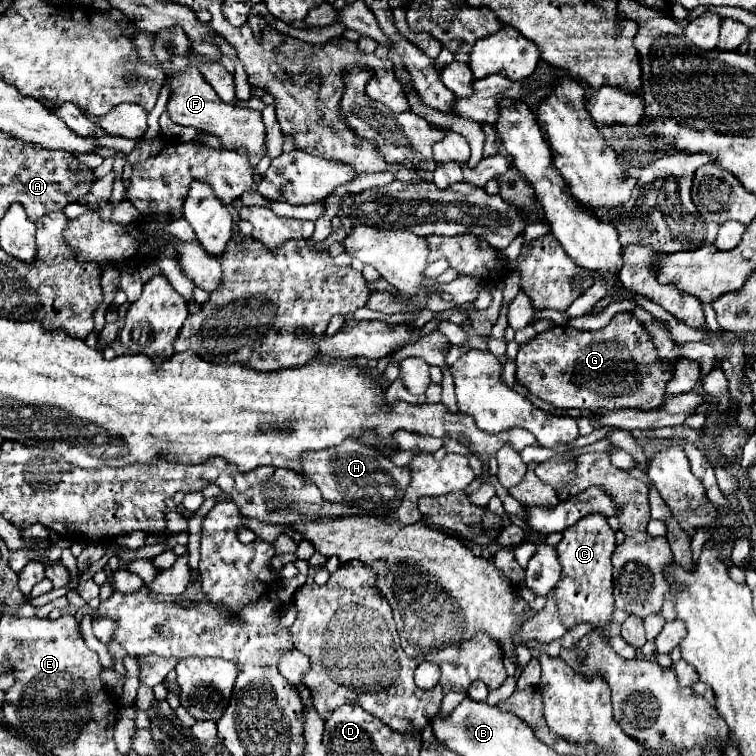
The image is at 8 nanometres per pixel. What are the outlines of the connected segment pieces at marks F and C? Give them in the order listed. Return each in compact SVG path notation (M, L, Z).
M189 65L185 71L175 71L171 75L165 73L165 85L171 91L169 101L167 101L167 113L169 113L173 123L191 125L199 131L211 133L211 135L219 137L227 149L245 147L249 153L263 157L263 153L265 153L265 149L263 149L265 127L261 121L261 111L239 109L239 107L223 103L195 65L193 67Z
M591 513L589 517L577 521L577 525L565 529L563 539L555 549L563 567L563 575L555 587L555 597L563 625L571 629L577 623L591 623L597 631L603 633L601 627L605 627L611 621L613 613L611 555L615 549L615 531L609 527L607 519L601 517L601 513Z

